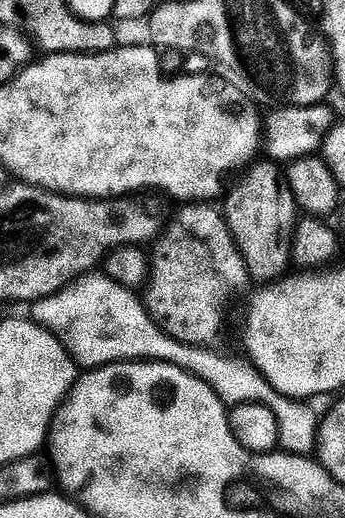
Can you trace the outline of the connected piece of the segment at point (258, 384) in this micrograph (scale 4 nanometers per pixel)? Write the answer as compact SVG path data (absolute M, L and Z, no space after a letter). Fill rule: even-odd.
M83 276L64 287L58 294L40 299L32 306L33 321L45 330L52 331L65 344L75 362L86 368L127 360L170 362L211 386L227 407L243 406L249 402L259 402L260 405L267 406L278 421L278 440L285 453L303 456L315 453L320 414L310 407L313 405L309 401L290 398L279 392L258 371L257 366L245 357L221 358L220 355L213 354L213 349L186 346L177 342L151 318L133 289L126 289L107 276L94 277L96 276Z

